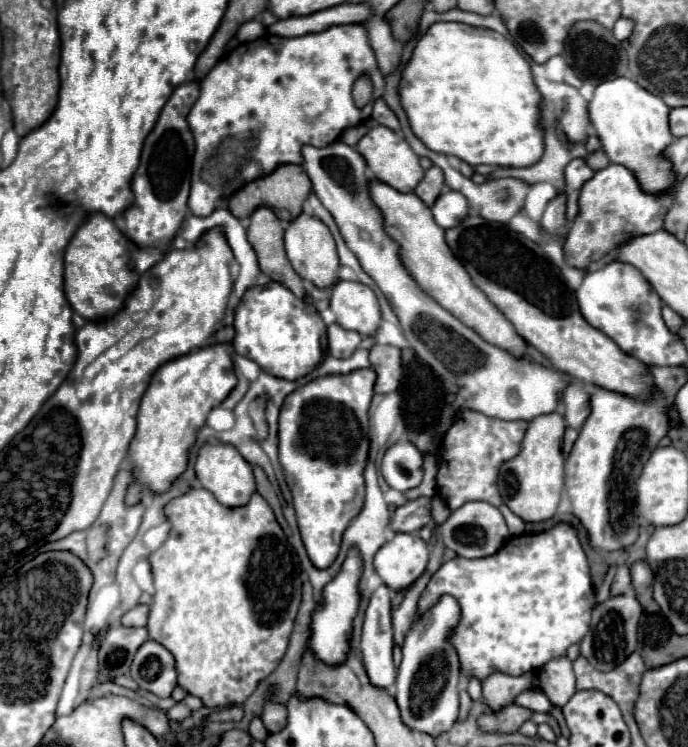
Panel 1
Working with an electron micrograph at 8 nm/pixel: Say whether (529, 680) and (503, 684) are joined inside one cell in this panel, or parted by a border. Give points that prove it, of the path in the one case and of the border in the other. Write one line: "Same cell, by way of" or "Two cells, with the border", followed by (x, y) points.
Same cell, by way of (516, 681)

